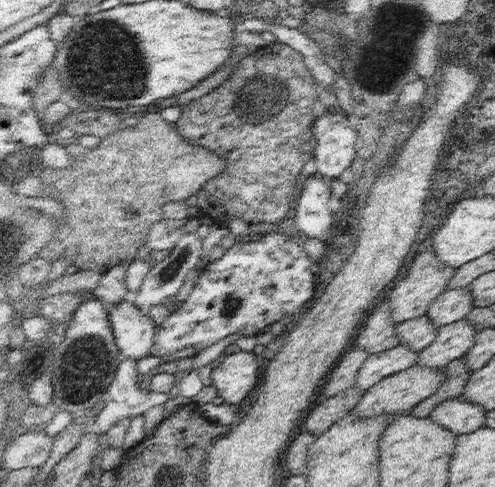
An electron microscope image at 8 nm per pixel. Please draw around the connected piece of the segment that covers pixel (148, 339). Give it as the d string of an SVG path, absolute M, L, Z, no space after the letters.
M127 299L115 312L111 312L111 323L117 334L123 361L151 356L157 344L159 325L147 310Z

